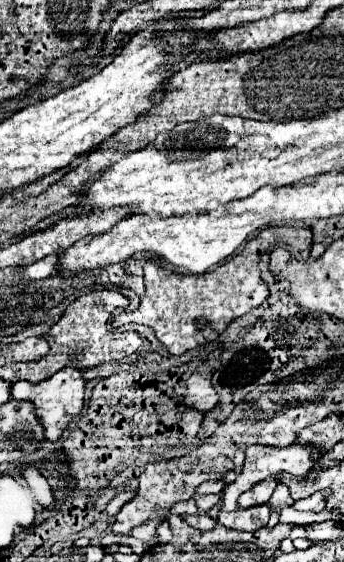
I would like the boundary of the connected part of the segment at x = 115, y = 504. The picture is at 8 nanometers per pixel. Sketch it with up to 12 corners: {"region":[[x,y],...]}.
{"region":[[135,491],[115,495],[107,505],[107,515],[115,515]]}

